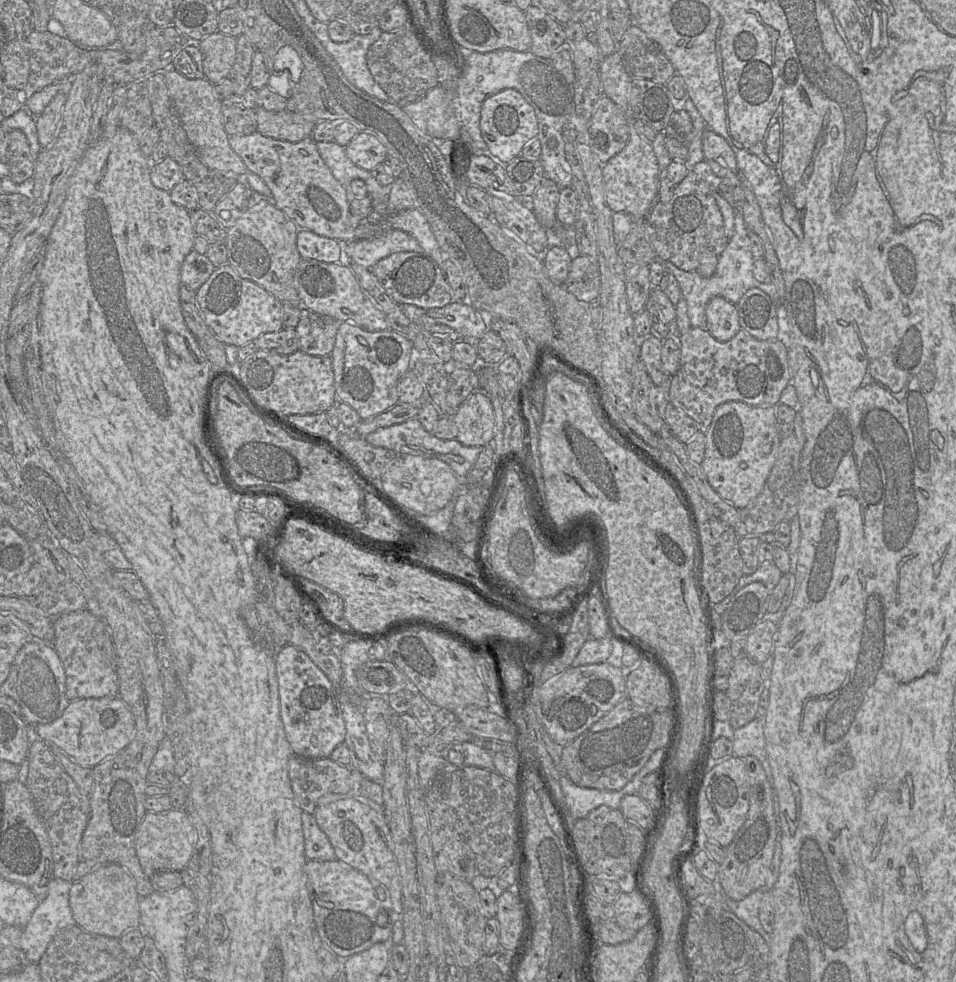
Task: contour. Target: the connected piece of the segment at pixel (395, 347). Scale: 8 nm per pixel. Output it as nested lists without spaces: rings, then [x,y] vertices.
[[[340,323],[330,354],[338,401],[349,404],[362,420],[398,404],[397,383],[412,369],[413,349],[412,342],[394,330],[368,331],[356,324]]]

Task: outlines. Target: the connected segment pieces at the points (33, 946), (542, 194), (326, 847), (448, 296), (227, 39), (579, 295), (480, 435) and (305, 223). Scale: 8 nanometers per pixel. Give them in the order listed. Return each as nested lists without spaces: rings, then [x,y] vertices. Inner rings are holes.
[[[54,877],[47,897],[39,902],[23,928],[21,949],[30,964],[38,964],[56,932],[75,924],[69,905],[71,886],[71,881]]]
[[[545,177],[533,196],[530,199],[524,199],[530,204],[539,222],[546,230],[555,230],[560,225],[557,219],[560,189],[554,181]]]
[[[303,812],[302,827],[305,856],[308,860],[334,861],[335,851],[323,830],[317,824],[313,814]]]
[[[425,251],[393,253],[378,261],[370,270],[382,289],[398,304],[431,309],[454,301],[453,291],[443,270]]]
[[[217,31],[198,42],[203,55],[204,76],[213,85],[229,78],[236,57],[237,39]]]
[[[587,255],[574,258],[563,285],[581,302],[596,301],[600,295],[601,281],[595,258]]]
[[[482,390],[472,393],[452,416],[457,437],[465,446],[491,444],[495,432],[495,412],[491,398]]]
[[[254,132],[229,136],[229,144],[247,170],[258,175],[269,187],[273,203],[299,228],[340,242],[349,242],[377,237],[386,227],[390,227],[385,221],[359,220],[351,214],[350,200],[356,197],[347,193],[333,176],[311,137],[289,142]]]

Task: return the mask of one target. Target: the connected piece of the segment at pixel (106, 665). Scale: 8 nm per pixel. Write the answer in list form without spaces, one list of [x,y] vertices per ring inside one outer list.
[[[88,609],[62,614],[53,619],[54,642],[66,676],[66,696],[70,701],[83,698],[118,696],[115,648],[104,619]]]

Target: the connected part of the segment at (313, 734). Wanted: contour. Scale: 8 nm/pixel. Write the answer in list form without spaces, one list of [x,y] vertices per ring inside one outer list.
[[[285,645],[278,650],[275,669],[280,717],[294,755],[307,758],[330,758],[334,749],[344,743],[346,736],[338,689],[310,657],[294,645]]]

